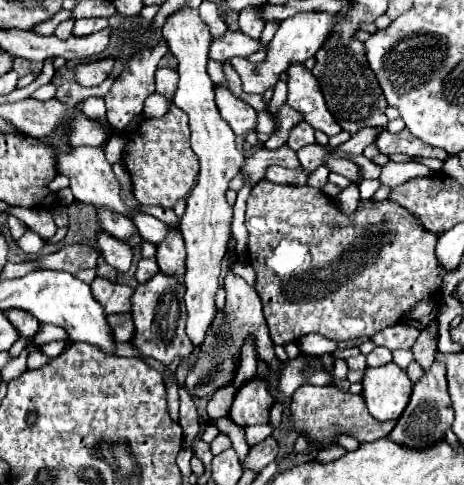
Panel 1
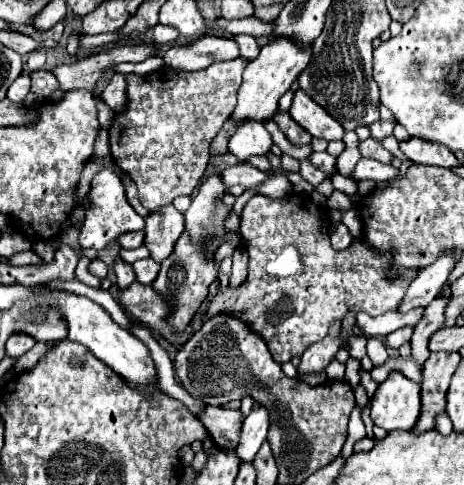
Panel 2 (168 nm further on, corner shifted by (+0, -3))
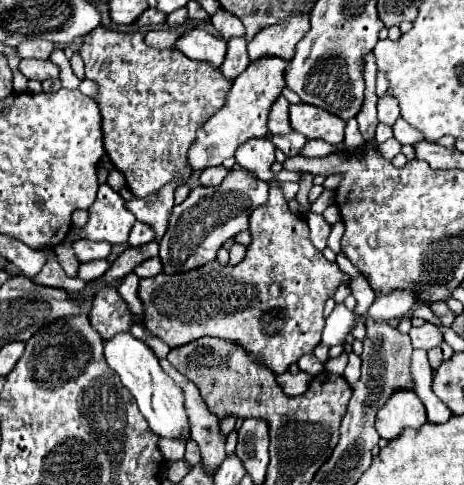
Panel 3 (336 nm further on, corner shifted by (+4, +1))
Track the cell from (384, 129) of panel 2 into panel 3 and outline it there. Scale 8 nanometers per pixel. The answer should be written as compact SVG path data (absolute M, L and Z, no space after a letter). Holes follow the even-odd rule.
M386 93L382 99L378 99L378 121L384 125L394 125L394 121L400 117L400 109L396 99Z

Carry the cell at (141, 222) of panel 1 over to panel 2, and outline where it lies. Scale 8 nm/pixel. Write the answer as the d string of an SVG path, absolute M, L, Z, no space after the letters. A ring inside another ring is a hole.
M114 165L98 171L92 179L92 189L90 189L90 203L92 203L92 213L86 213L86 221L78 233L78 243L80 247L92 247L92 249L104 249L108 243L116 241L120 235L130 233L130 231L140 231L144 229L144 219L130 207L126 201L124 185L114 173Z

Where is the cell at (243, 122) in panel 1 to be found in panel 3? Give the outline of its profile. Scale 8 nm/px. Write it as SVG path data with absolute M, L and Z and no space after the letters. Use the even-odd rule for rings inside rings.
M266 137L252 139L244 145L240 145L240 149L236 149L234 157L236 157L238 165L252 171L258 179L268 181L274 177L274 173L270 171L270 165L274 163L274 145L270 139L266 139Z

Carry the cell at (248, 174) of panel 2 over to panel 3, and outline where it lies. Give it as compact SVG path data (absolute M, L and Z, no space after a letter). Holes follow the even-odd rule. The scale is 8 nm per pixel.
M218 165L218 167L208 167L208 169L204 169L202 175L200 175L200 183L206 185L206 187L218 185L228 173L230 173L230 169L226 169L226 167L222 167L222 165Z

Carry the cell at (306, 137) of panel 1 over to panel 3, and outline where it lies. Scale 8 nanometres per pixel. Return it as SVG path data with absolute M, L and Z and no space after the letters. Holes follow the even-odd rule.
M282 95L272 105L272 111L270 111L270 117L268 117L270 133L274 133L274 135L288 135L288 133L292 133L292 125L288 121L288 105L290 103Z

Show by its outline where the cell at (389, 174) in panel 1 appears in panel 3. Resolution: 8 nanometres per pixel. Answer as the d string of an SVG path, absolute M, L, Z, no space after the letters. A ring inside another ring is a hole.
M388 139L386 143L382 143L382 145L378 145L378 151L382 153L382 157L386 159L386 161L392 161L398 153L400 153L400 143L396 141L396 139Z

